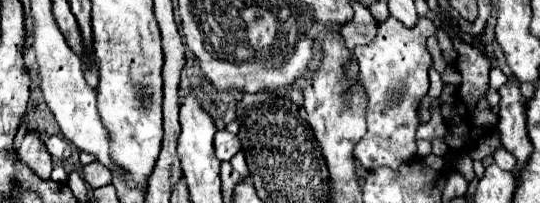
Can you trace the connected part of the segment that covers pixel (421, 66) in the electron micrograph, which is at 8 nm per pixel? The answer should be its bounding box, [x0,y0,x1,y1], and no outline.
[353,17,435,171]

